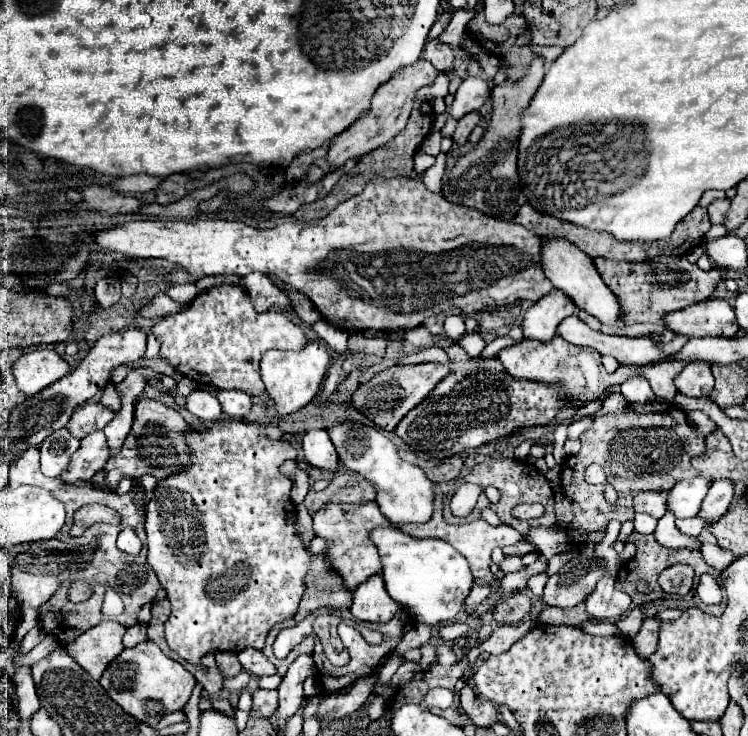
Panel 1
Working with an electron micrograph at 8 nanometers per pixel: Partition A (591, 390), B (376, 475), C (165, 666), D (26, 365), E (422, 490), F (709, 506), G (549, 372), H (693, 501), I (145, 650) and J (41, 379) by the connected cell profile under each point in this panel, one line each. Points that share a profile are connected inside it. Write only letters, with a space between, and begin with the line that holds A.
A G
B E
C I
D J
F
H

